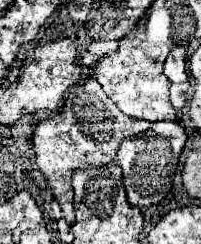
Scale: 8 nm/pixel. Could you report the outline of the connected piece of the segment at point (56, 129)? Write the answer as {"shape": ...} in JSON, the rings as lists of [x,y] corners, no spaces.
{"shape":[[[89,77],[85,83],[77,83],[77,91],[71,91],[63,105],[63,111],[37,124],[33,133],[35,161],[45,179],[49,181],[53,197],[59,201],[67,223],[75,221],[71,173],[77,167],[105,165],[113,161],[121,141],[147,131],[149,125],[149,121],[133,119],[121,113],[119,107],[105,95],[103,87],[93,77]]]}

